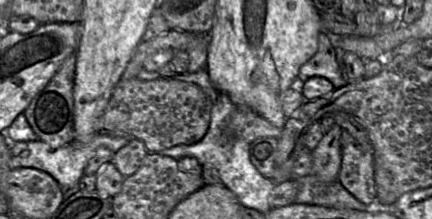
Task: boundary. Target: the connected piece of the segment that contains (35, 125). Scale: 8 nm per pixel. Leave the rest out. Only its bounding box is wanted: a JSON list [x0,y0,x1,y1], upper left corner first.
[24,53,77,148]

